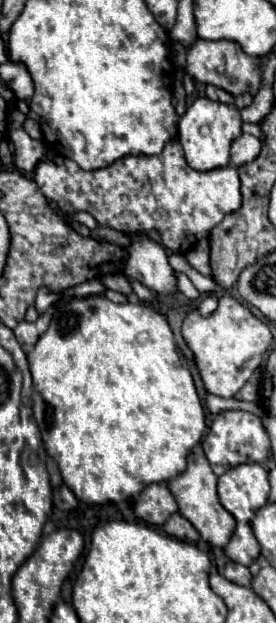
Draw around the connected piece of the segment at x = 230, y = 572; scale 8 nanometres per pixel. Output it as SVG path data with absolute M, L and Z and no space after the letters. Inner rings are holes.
M228 562L226 568L224 568L224 576L240 586L250 586L250 580L252 580L252 574L246 566L238 564L238 562Z

